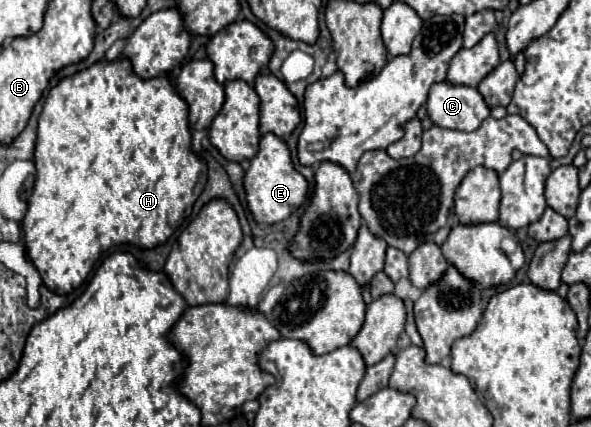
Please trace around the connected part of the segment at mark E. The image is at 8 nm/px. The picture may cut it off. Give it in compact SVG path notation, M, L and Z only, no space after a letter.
M267 133L261 137L259 151L251 159L249 169L245 171L243 189L245 189L247 207L249 207L255 223L273 225L273 223L287 219L305 201L307 181L301 173L295 171L287 145L281 139L277 139L273 133Z

